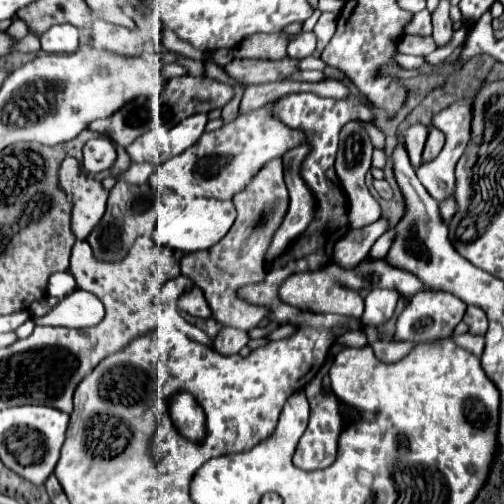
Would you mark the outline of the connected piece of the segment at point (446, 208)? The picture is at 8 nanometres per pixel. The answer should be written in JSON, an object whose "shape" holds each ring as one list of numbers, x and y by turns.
{"shape":[[454,197,444,199,444,201,440,203,438,209,440,209,440,217,442,217,442,221,448,223,448,221,454,217,454,213,456,213,456,199,454,199]]}

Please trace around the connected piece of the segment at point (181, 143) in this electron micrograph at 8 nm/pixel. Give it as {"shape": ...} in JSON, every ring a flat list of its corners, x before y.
{"shape":[[196,113,184,121,180,121,170,135,170,145,172,145,172,155,180,155,182,151,186,151,188,147,192,147,200,135,204,133,204,127,208,123,208,115,206,113]]}

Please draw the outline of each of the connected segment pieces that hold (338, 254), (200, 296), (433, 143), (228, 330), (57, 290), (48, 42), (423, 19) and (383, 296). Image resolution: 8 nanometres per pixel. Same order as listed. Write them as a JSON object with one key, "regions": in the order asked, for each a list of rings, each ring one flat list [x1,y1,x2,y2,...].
{"regions":[[[382,217,376,223,364,227,364,229,350,229,346,233,344,239,340,239,340,243,336,245,334,251,334,261,342,267,354,267,358,265,368,251,372,249,372,245,376,243,376,239,388,229,388,219]],[[192,287,192,291,188,291,188,295,182,295,176,303,180,309,184,309,186,313,200,313,198,317,212,317,212,311,204,299,204,293,198,287]],[[432,127,430,135,428,135,428,141,426,141,426,147,424,147,424,159,422,159,422,163,432,161,442,151,442,147,444,147,444,135]],[[222,327,212,341,212,349,218,351,220,355,236,355,241,349,239,354,246,357,251,352,248,346,244,347,246,343,248,343,246,331,240,331,234,327]],[[68,271,66,273,54,273,48,279,46,293,54,295,54,297,66,297,74,287,76,287,76,281,72,279,72,275]],[[52,25,40,39,44,53,72,53,78,47,80,31,72,25]],[[427,9,416,13,416,15,412,15,412,19,408,21,408,25,404,29,404,35,422,35,422,37,432,35,432,32,431,13]],[[372,289,368,295,366,295,366,309,364,309,364,315,362,315,362,323,368,325,384,325,394,309,396,309,396,303,400,299,400,293,394,291,394,289]]]}

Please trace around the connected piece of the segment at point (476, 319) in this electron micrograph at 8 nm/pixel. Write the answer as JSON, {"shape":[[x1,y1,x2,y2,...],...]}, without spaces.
{"shape":[[470,305,466,309,464,321,468,323,470,333,486,333,486,329,488,329,488,317,486,317,486,313,484,313,484,309,480,309,476,305]]}

